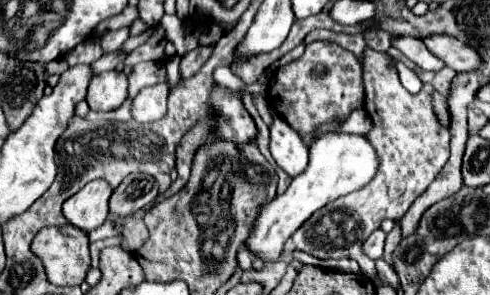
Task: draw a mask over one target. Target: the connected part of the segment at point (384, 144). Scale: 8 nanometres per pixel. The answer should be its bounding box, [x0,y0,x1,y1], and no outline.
[293,48,449,278]

